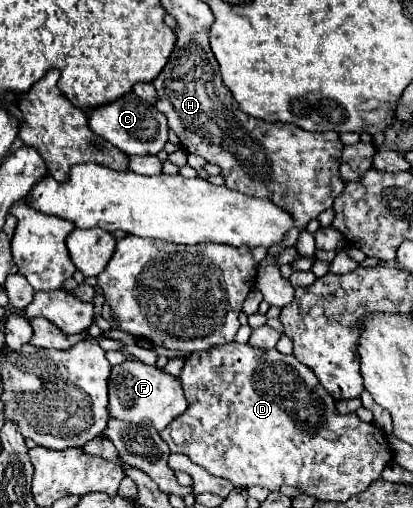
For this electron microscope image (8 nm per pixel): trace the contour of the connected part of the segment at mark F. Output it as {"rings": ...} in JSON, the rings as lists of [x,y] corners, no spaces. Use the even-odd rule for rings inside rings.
{"rings":[[[126,359],[124,363],[112,367],[108,381],[108,395],[110,395],[108,405],[110,415],[132,423],[146,423],[156,427],[158,431],[162,431],[174,417],[182,415],[182,411],[188,407],[178,377],[166,373],[164,369],[144,365],[138,359]]]}

